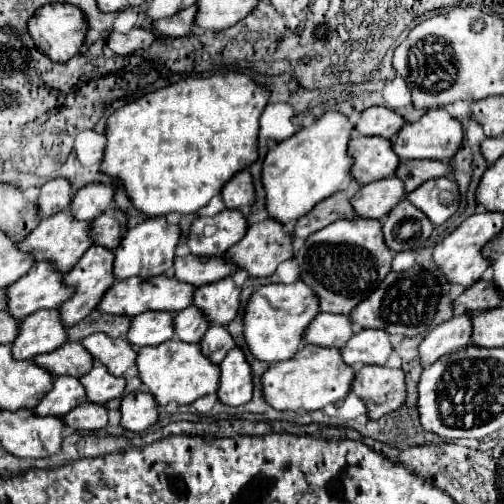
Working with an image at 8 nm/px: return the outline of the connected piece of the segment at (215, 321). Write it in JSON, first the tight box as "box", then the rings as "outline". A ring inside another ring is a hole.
{"box":[192,277,240,325],"outline":[[[230,277],[194,289],[192,305],[198,307],[210,325],[228,325],[238,313],[240,287]]]}

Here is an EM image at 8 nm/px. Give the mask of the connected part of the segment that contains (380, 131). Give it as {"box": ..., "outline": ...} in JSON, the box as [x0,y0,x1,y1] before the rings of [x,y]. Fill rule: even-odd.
{"box":[354,105,406,139],"outline":[[[374,105],[366,111],[362,111],[358,123],[354,125],[354,131],[360,135],[380,135],[386,139],[394,139],[398,129],[402,129],[404,123],[406,121],[398,113],[394,113],[386,107]]]}

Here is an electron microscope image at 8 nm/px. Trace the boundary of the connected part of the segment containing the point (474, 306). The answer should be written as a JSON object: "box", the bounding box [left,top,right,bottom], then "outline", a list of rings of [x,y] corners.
{"box":[452,281,500,313],"outline":[[[476,281],[472,287],[468,287],[460,297],[456,297],[452,301],[452,309],[454,313],[460,309],[464,309],[466,313],[478,313],[478,311],[486,311],[486,309],[494,309],[500,305],[500,297],[498,293],[494,293],[494,285],[490,285],[490,281]]]}

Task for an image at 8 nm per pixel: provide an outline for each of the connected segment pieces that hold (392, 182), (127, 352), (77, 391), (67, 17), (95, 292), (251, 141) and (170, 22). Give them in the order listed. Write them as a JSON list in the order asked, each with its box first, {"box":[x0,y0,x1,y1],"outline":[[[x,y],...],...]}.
[{"box":[350,177,406,219],"outline":[[[386,177],[374,183],[362,185],[358,193],[350,199],[350,203],[358,217],[382,219],[402,199],[406,199],[402,181],[398,181],[398,177]]]},{"box":[82,333,138,377],"outline":[[[94,333],[90,337],[82,339],[84,349],[102,365],[106,365],[108,373],[112,373],[114,377],[120,377],[128,367],[134,365],[134,357],[138,355],[136,349],[124,339],[112,339],[106,337],[104,333]]]},{"box":[32,377,86,417],"outline":[[[56,377],[52,391],[44,395],[44,399],[32,409],[34,415],[46,417],[62,417],[76,405],[82,405],[86,401],[86,391],[82,389],[80,381],[76,377]]]},{"box":[28,3,88,63],"outline":[[[50,3],[50,5],[44,5],[44,7],[40,7],[36,11],[36,15],[28,23],[28,29],[30,29],[30,35],[32,35],[32,39],[36,43],[36,49],[40,53],[50,57],[52,61],[66,63],[74,55],[80,53],[80,47],[84,45],[86,31],[88,31],[88,21],[86,21],[82,9],[78,9],[76,5],[70,5],[70,3]]]},{"box":[58,245,114,327],"outline":[[[92,245],[92,247],[80,257],[80,261],[64,275],[62,283],[74,287],[74,295],[72,295],[68,301],[64,301],[64,303],[60,305],[60,309],[58,309],[58,311],[60,311],[60,321],[62,321],[62,325],[66,325],[66,327],[76,325],[78,321],[82,321],[82,317],[86,317],[88,313],[92,313],[92,311],[96,309],[96,305],[98,305],[98,301],[102,299],[104,291],[114,283],[112,263],[114,263],[112,251],[102,249],[102,247],[98,247],[98,245]]]},{"box":[100,73,270,217],"outline":[[[216,73],[210,77],[186,77],[178,83],[146,93],[136,101],[122,105],[106,119],[106,147],[100,171],[122,181],[132,205],[148,215],[160,217],[170,211],[196,213],[206,207],[214,195],[220,195],[230,177],[258,157],[258,119],[270,99],[270,89],[256,85],[244,73]]]},{"box":[154,5,198,37],"outline":[[[192,5],[188,9],[182,9],[180,13],[166,17],[166,19],[158,19],[154,21],[154,29],[160,31],[166,37],[184,37],[188,33],[194,31],[194,21],[196,21],[196,11],[198,7]]]}]

